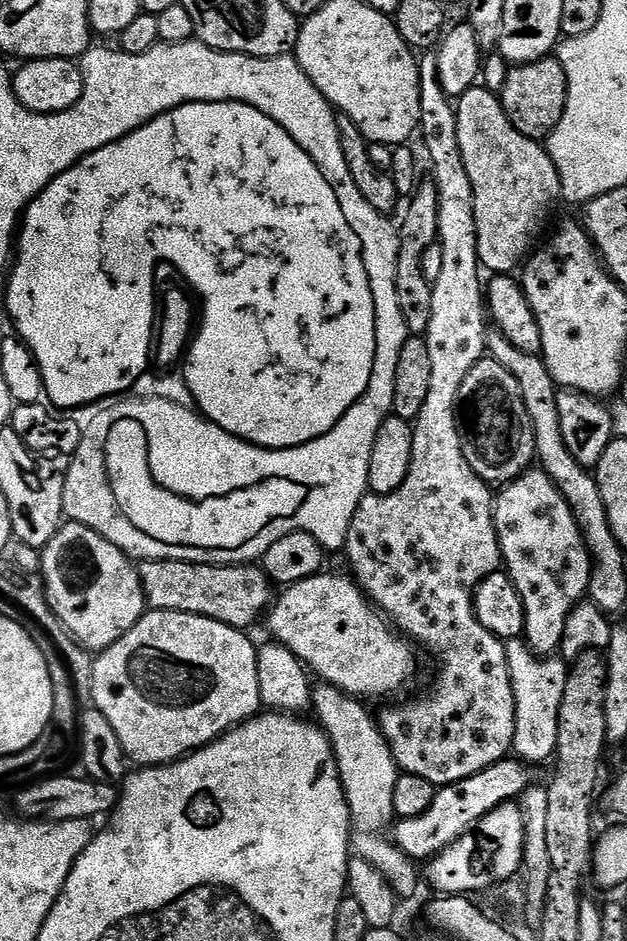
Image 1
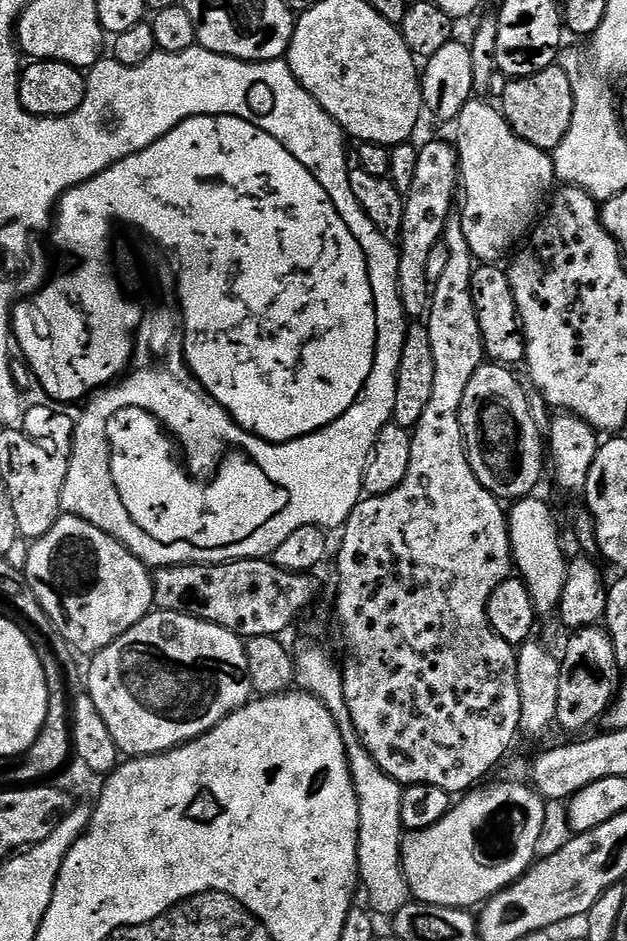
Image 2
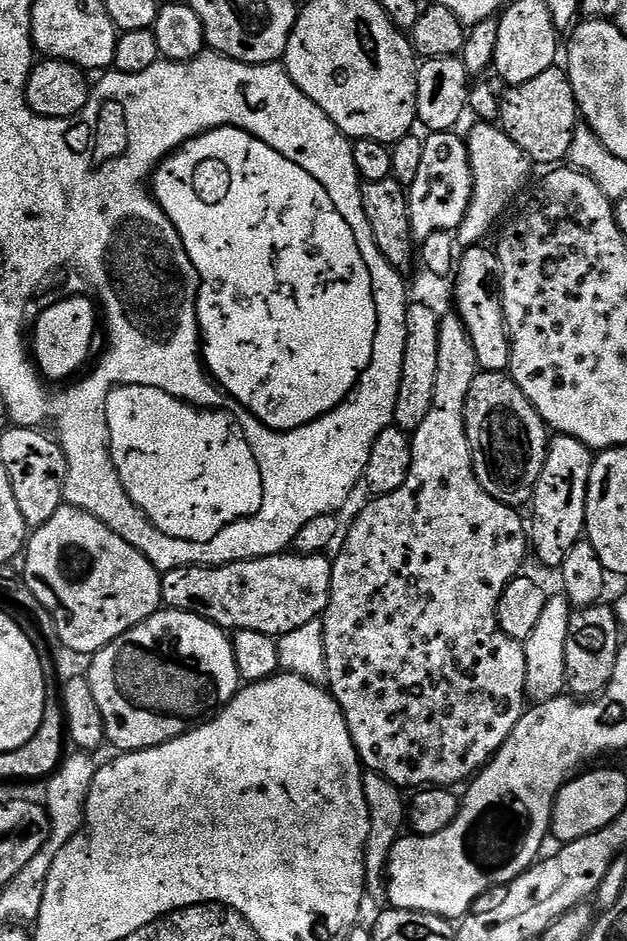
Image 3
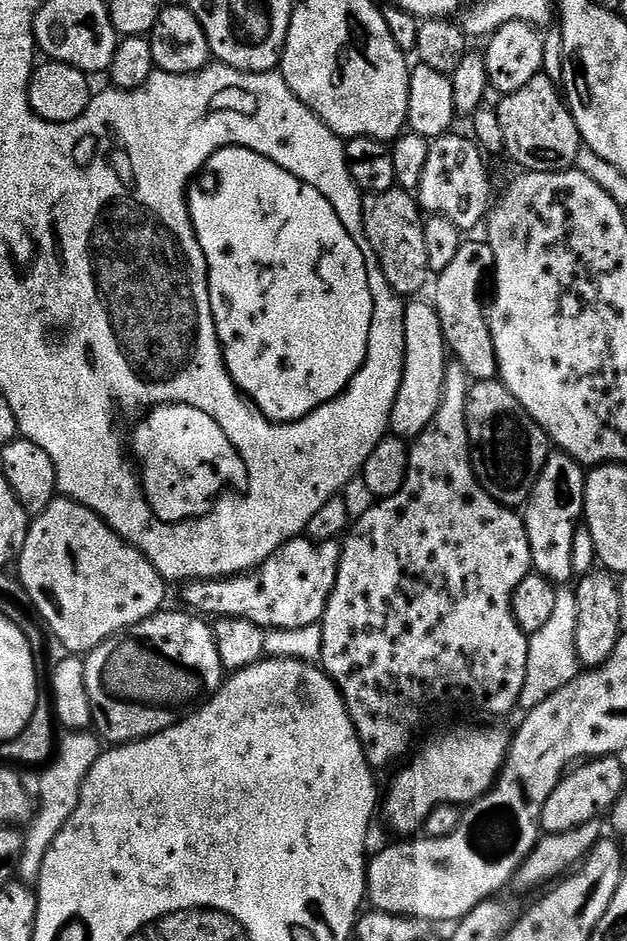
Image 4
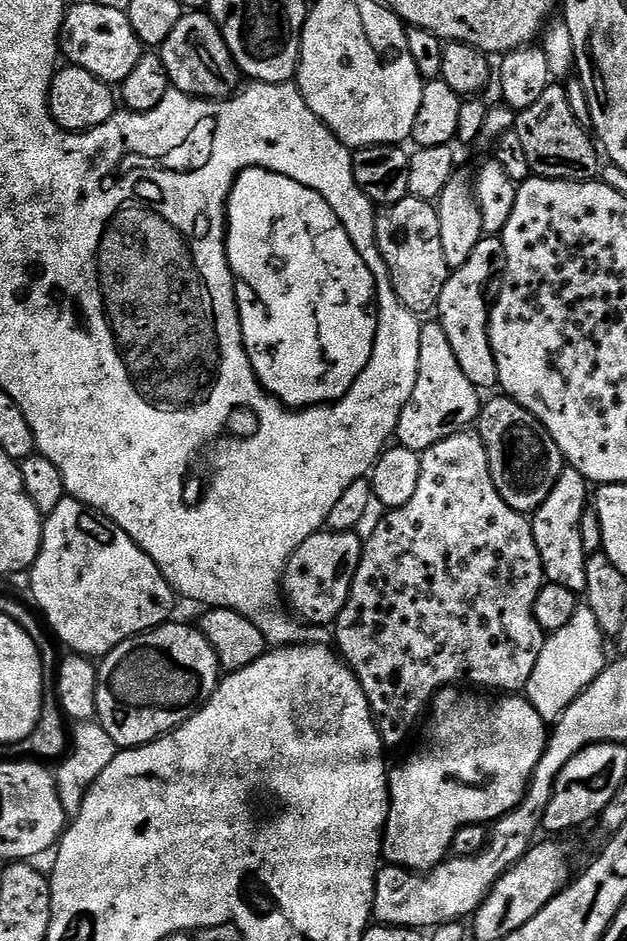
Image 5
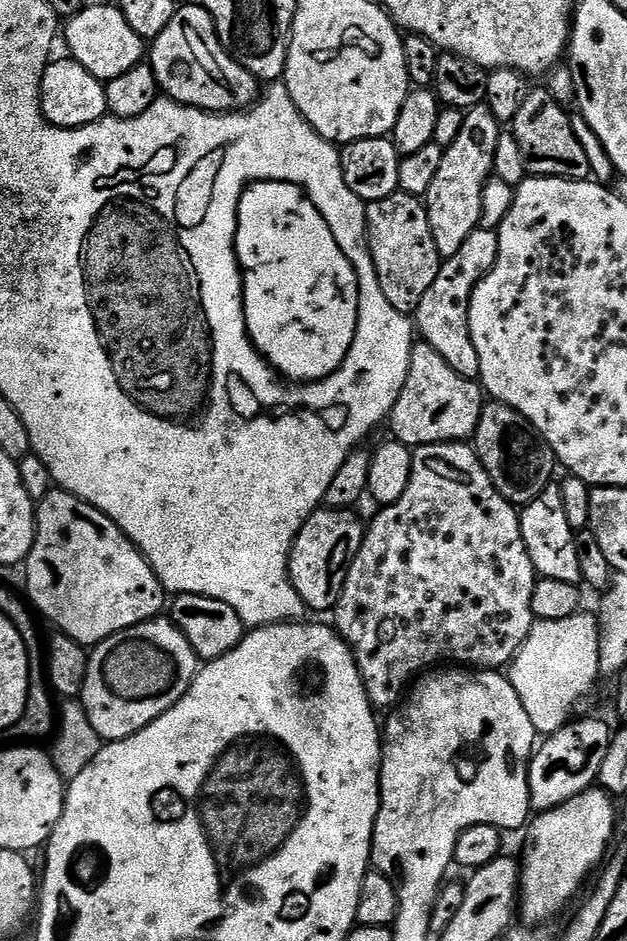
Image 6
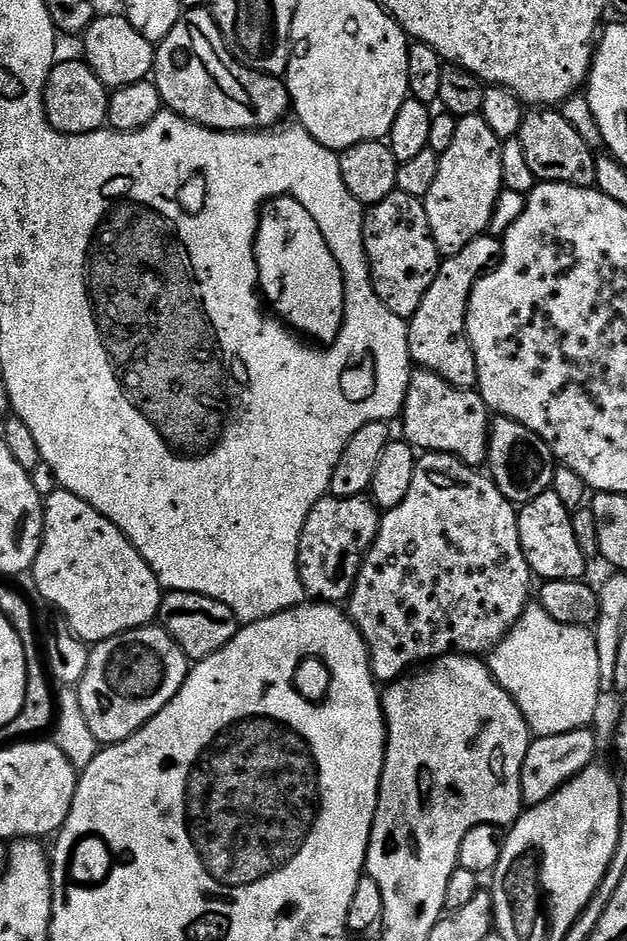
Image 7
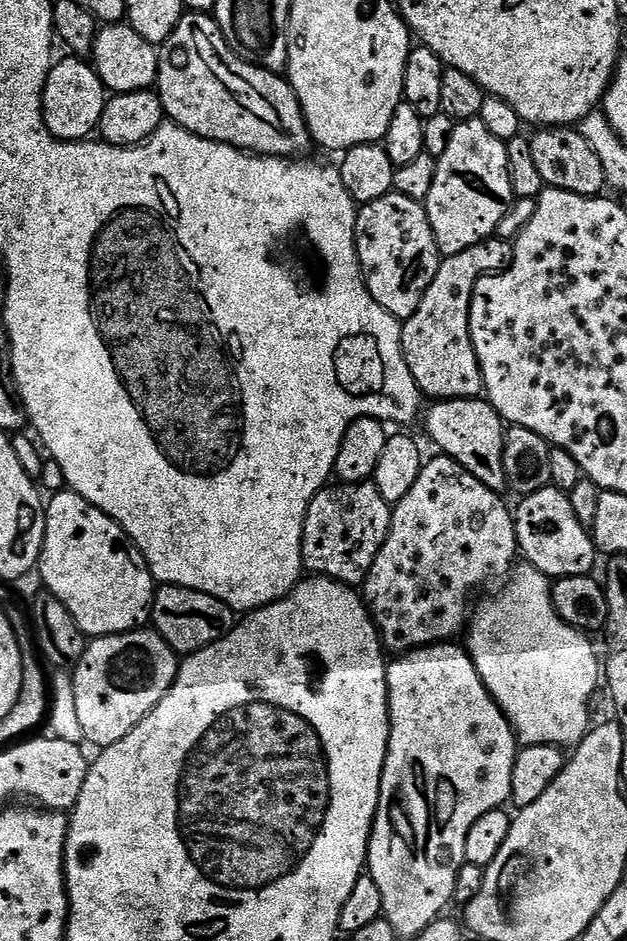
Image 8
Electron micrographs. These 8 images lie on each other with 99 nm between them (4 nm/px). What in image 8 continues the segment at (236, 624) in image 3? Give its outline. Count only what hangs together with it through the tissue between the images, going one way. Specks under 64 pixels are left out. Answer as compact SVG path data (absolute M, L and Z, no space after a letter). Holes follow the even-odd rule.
M337 483L336 488L325 486L310 502L304 519L304 537L302 558L305 569L328 580L337 580L339 584L349 586L363 585L378 550L388 537L392 525L393 505L378 494L375 483L362 484Z

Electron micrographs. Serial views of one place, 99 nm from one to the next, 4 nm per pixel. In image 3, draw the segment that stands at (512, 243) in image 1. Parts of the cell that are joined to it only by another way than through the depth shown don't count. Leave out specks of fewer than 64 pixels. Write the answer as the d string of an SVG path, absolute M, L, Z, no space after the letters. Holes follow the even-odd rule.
M476 122L473 128L466 132L466 143L468 146L468 157L472 167L472 201L468 207L468 213L458 229L458 240L464 246L476 246L481 243L480 240L492 227L497 227L496 219L507 210L512 204L512 199L524 188L524 183L528 180L528 175L534 171L534 165L528 159L528 155L520 149L504 129L492 122Z

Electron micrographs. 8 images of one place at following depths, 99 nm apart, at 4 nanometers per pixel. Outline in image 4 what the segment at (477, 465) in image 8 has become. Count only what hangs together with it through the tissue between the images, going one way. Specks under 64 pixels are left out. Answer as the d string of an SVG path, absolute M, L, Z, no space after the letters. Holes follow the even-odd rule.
M416 298L404 304L404 377L392 407L391 435L415 438L428 427L444 397L444 370L450 363L435 303Z

